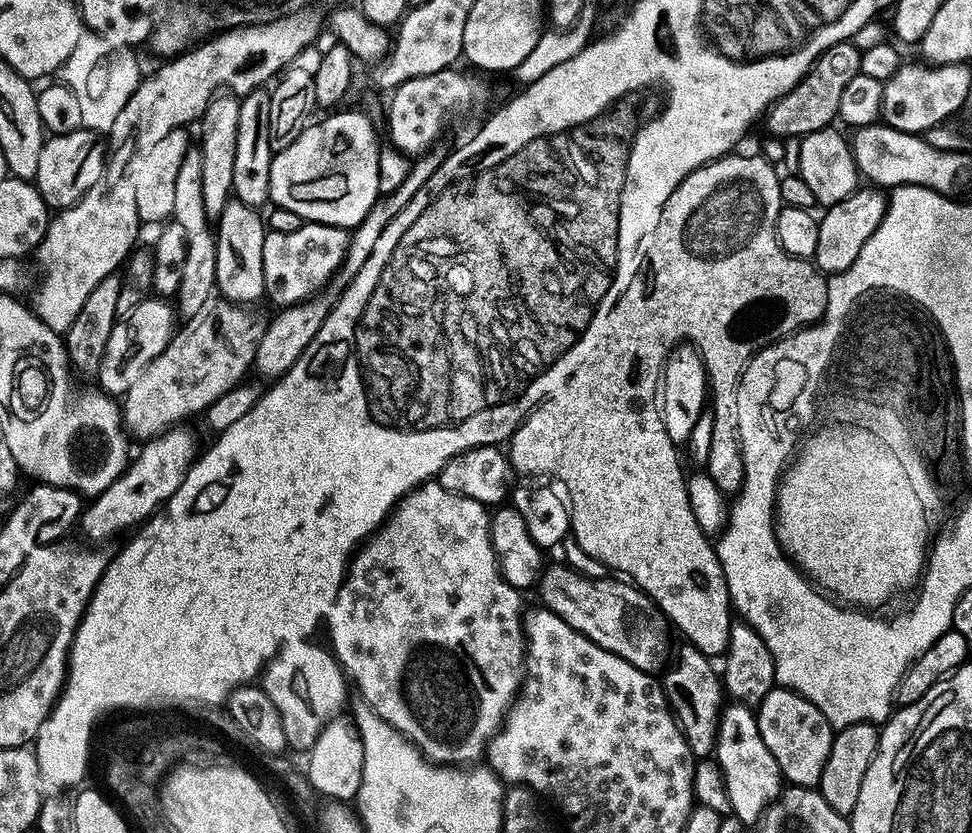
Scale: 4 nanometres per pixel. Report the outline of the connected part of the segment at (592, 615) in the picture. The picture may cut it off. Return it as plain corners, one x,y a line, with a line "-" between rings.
559,562
553,568
548,566
543,569
538,591
540,590
540,596
544,599
543,607
554,615
561,616
573,630
581,632
587,640
594,642
602,650
630,662
638,670
649,674
655,673
655,668
662,667
667,662
668,655
671,657
674,652
673,633
670,631
668,617
639,588
631,583
612,579
616,578
592,579
576,572
568,564

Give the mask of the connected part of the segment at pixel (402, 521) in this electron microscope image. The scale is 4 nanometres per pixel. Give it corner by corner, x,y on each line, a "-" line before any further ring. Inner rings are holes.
429,482
401,500
396,511
388,517
384,527
356,553
351,561
348,576
340,587
340,593
326,621
332,631
331,651
347,679
360,687
363,703
374,709
394,730
398,730
413,746
433,764
441,766
476,766
485,759
488,744
504,727
508,712
516,703
524,687
526,671
526,641
524,638
525,598
522,592
504,580
500,563
492,546
492,516
489,505
450,494
438,482

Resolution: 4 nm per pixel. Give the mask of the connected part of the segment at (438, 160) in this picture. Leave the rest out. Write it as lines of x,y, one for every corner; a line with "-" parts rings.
425,154
419,157
413,163
410,178
406,178
406,182
402,182
402,190
398,190
393,196
381,199
374,206
371,214
360,223
359,228
351,233
348,256
344,259
344,266
333,279
326,294
321,294
305,303
296,304
293,308
285,308
279,313
281,316
276,321
271,321
267,332
256,347
254,372
257,377
265,378
264,376
266,376
270,378
269,380
279,379
296,365
298,358
302,358
302,354
308,349
310,342
314,342
314,338
318,338
318,330
322,330
326,318
336,307
336,301
344,295
353,278
362,270
362,266
366,266
366,262
370,262
370,254
374,254
374,246
378,246
378,238
382,238
386,226
390,226
390,222
394,222
394,218
398,218
398,214
402,214
402,210
406,210
406,206
410,206
412,199
423,188
428,187
434,173
444,165
445,157
436,155

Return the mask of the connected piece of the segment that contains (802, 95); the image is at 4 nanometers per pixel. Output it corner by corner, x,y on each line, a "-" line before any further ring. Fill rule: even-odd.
852,42
826,50
826,54
822,54
822,58
808,71
806,78
798,82
796,89
768,109
766,113
766,124
768,120
770,130
768,132
773,137
803,138
816,131
833,127
840,119
840,107
846,86
850,86
850,82
854,82
854,78
861,75
861,55
862,52

